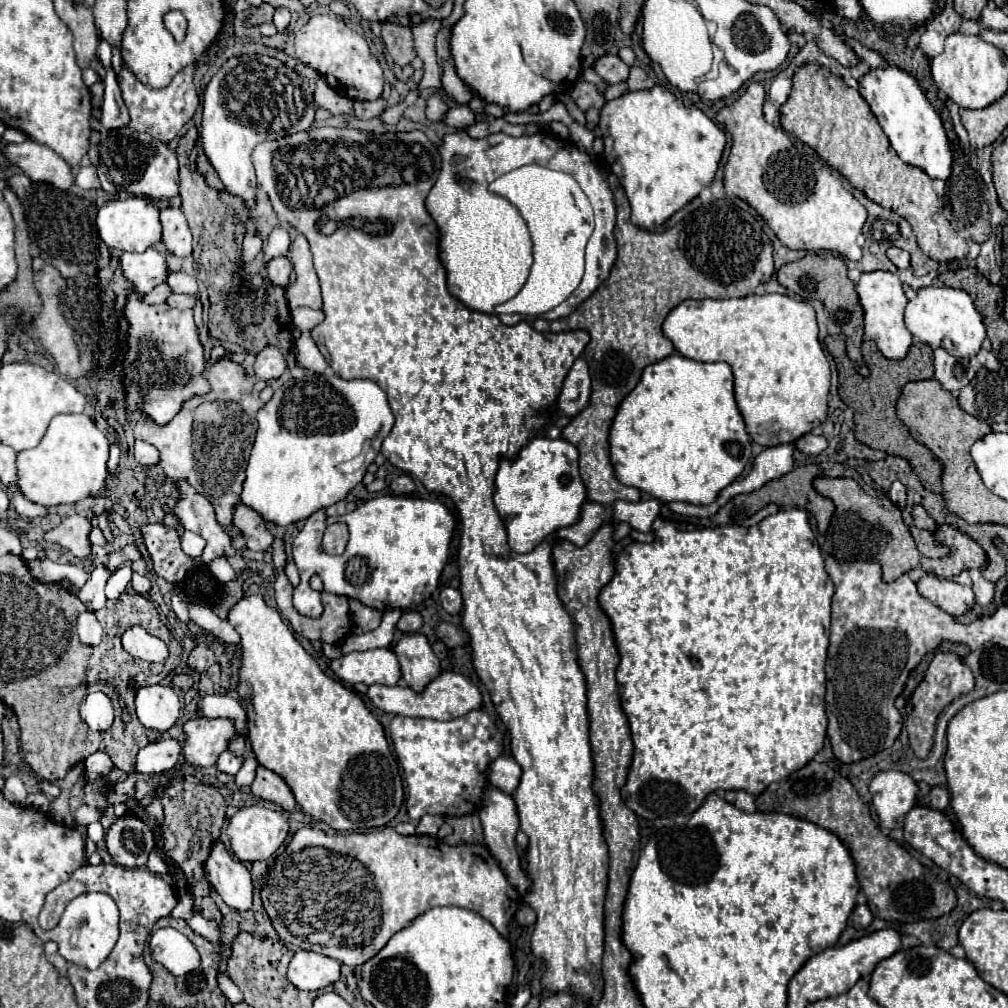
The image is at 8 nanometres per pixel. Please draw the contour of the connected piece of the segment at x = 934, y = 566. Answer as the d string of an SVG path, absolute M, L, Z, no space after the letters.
M955 532L951 536L951 556L941 560L929 560L929 572L939 578L953 578L963 570L985 566L983 548L963 532Z

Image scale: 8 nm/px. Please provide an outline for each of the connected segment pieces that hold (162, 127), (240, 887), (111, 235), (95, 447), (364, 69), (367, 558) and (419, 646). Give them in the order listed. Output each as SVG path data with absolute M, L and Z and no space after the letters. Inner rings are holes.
M191 64L191 66L185 66L173 80L167 88L161 88L161 90L155 90L155 88L149 88L145 86L143 82L139 82L131 70L127 70L127 66L121 68L119 72L119 86L121 86L121 92L123 92L123 100L125 100L125 106L129 108L129 116L131 116L131 122L129 122L129 128L131 130L137 130L137 132L147 132L151 134L153 138L161 140L161 142L171 142L179 132L181 128L193 120L195 116L195 110L199 106L199 96L195 92L195 84L193 84L193 76L195 76L195 70L197 66Z
M221 842L213 844L211 856L205 862L205 870L211 886L225 900L225 904L237 912L245 912L253 906L253 880L249 870L233 858Z
M127 198L109 202L97 212L97 230L101 240L111 248L119 252L137 252L155 246L161 242L161 222L159 222L159 208L149 198Z
M59 414L51 420L41 444L17 456L19 488L41 506L75 504L85 498L99 498L107 490L109 442L95 422L85 414Z
M331 14L311 16L311 20L295 32L295 56L307 64L309 68L317 70L327 82L331 82L331 76L337 80L341 90L349 94L351 100L377 100L383 92L385 78L383 68L379 66L377 58L371 54L369 44L365 38L351 28L343 20L337 20Z
M375 496L353 512L335 518L319 510L305 520L303 530L293 542L293 560L301 576L301 584L293 590L293 606L307 618L323 614L321 594L309 588L309 578L319 574L325 592L355 598L379 612L417 608L425 596L437 590L439 576L449 560L453 530L455 520L443 504L413 496ZM335 522L349 526L349 542L341 556L329 556L321 548L325 528Z
M405 634L393 650L399 658L403 680L411 690L427 686L435 674L443 672L439 658L433 654L429 640L423 634Z

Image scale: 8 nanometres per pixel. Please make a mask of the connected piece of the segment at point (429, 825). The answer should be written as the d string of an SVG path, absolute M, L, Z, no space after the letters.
M423 816L421 820L419 820L419 824L417 824L417 834L419 836L437 836L437 832L439 832L439 828L443 826L443 822L445 822L445 818L443 816Z

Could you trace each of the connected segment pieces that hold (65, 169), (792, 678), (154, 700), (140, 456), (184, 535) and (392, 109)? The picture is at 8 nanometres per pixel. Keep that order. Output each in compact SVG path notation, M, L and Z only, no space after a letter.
M25 140L23 144L9 144L5 156L9 162L21 166L31 180L49 182L61 190L73 186L71 166L67 166L67 162L63 162L63 158L59 158L49 146Z
M785 508L779 510L777 514L771 514L767 518L763 518L757 526L751 528L743 528L743 526L723 526L723 528L703 528L703 530L693 530L693 532L679 532L674 522L664 518L657 518L653 524L653 532L655 532L655 542L651 544L641 544L641 542L633 542L629 546L625 546L625 550L617 556L615 562L615 576L613 580L601 590L599 594L599 604L605 610L605 614L611 618L611 626L613 626L613 634L615 634L615 642L617 642L617 650L621 656L621 664L617 668L617 684L619 684L619 694L621 694L621 706L623 712L629 720L631 726L631 738L633 738L633 746L635 746L635 754L633 754L633 762L631 762L631 772L627 778L627 784L621 788L621 796L627 804L629 800L629 808L645 820L655 820L655 818L663 818L663 816L691 816L707 798L707 794L723 788L723 790L743 790L751 796L759 796L769 784L779 782L787 776L791 776L793 772L797 772L799 768L803 768L807 762L813 760L813 756L823 748L825 738L827 738L827 714L825 714L825 660L827 660L827 646L829 646L829 624L831 624L831 598L835 592L835 586L831 582L831 578L825 572L825 564L823 564L823 556L819 550L819 544L815 540L815 534L809 526L809 518L807 512L801 508Z
M157 684L157 686L137 690L135 706L137 706L137 718L141 720L141 724L157 732L171 730L181 716L179 696L169 686Z
M135 440L135 460L147 468L147 466L159 462L159 452L155 450L155 446L151 446L143 440Z
M189 530L181 532L181 548L183 548L185 554L189 554L189 556L201 556L203 550L205 550L205 544L207 542L199 534L189 532Z
M409 92L407 94L407 98L403 98L399 104L395 104L395 106L389 106L383 114L381 114L381 120L385 122L385 124L389 124L389 126L395 126L397 122L399 122L399 118L403 116L403 112L405 112L405 108L407 106L411 106L415 100L417 100L417 92Z

